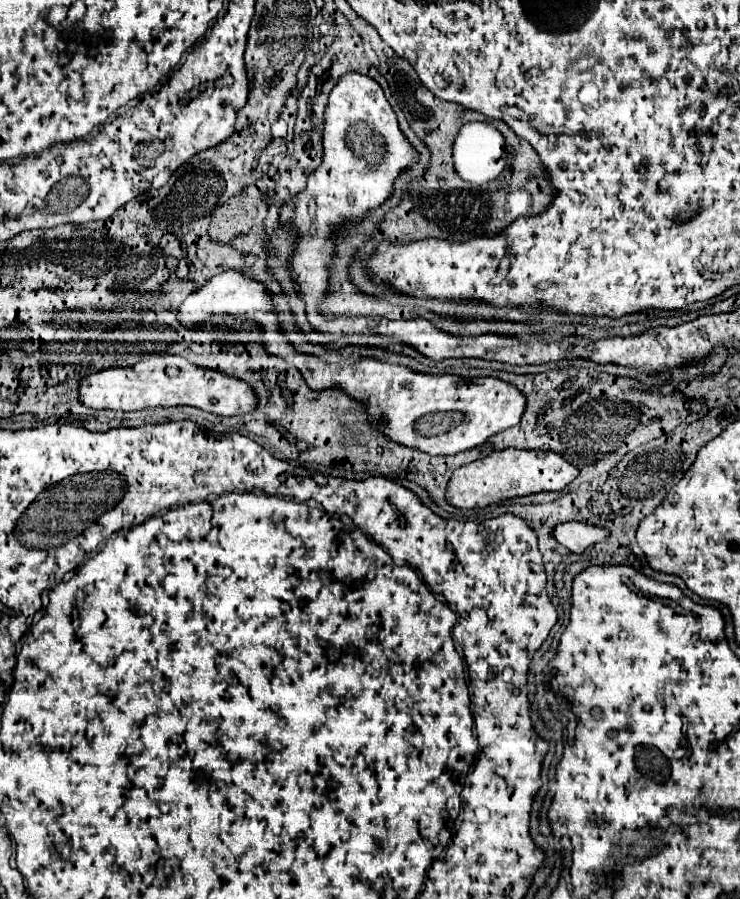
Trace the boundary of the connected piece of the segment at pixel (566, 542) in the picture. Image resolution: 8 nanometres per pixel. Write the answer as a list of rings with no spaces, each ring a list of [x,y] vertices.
[[[568,521],[560,523],[554,529],[554,539],[570,549],[572,553],[584,553],[592,543],[602,543],[608,539],[608,531],[604,527],[596,525],[586,525],[578,521]]]

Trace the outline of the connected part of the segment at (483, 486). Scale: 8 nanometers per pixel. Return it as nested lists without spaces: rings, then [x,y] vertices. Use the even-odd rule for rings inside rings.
[[[504,449],[490,453],[484,459],[478,459],[470,465],[456,469],[450,477],[446,497],[452,499],[454,507],[460,509],[474,509],[486,507],[504,499],[532,495],[540,491],[562,491],[580,475],[580,469],[566,461],[556,451],[522,451],[522,449]]]

